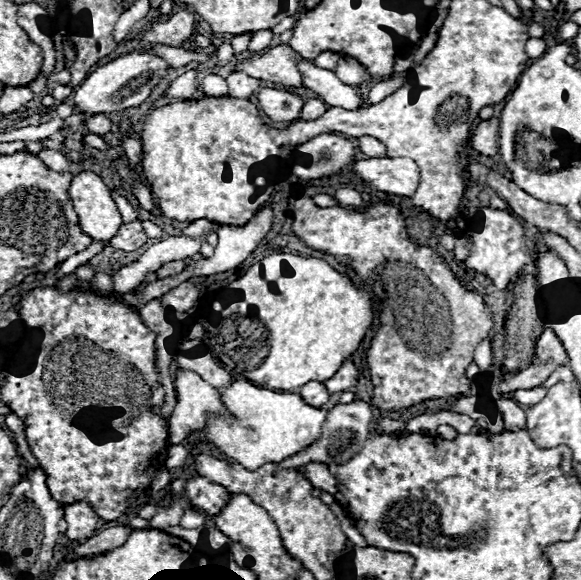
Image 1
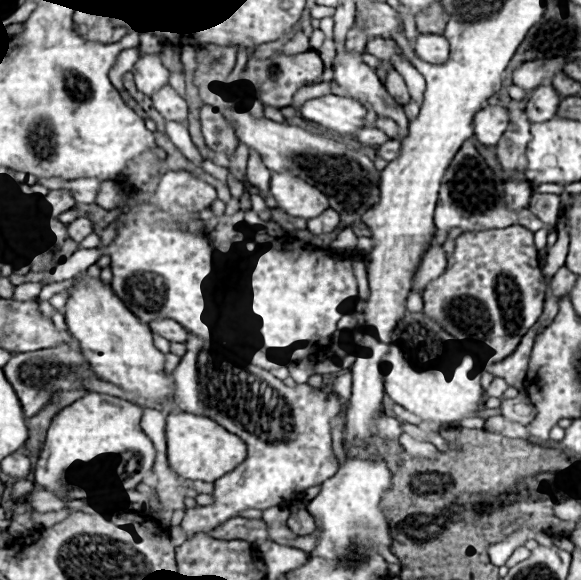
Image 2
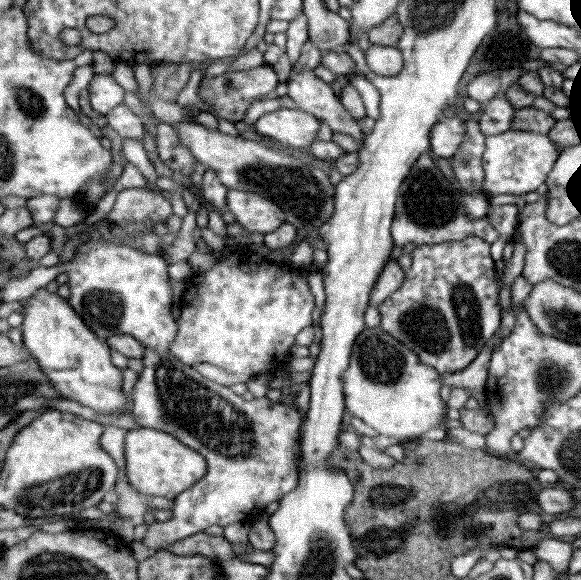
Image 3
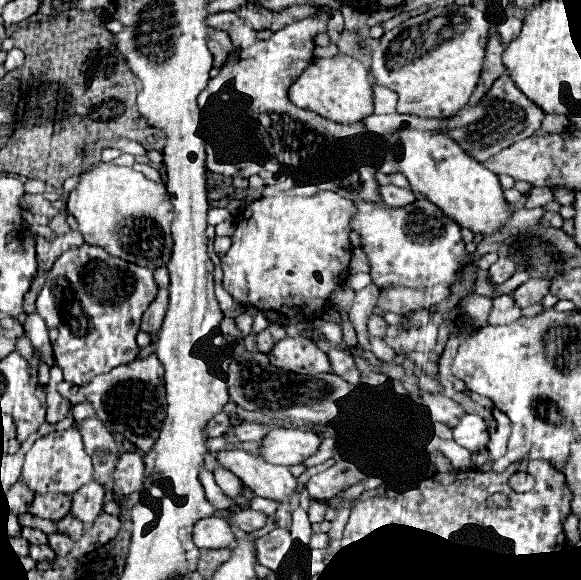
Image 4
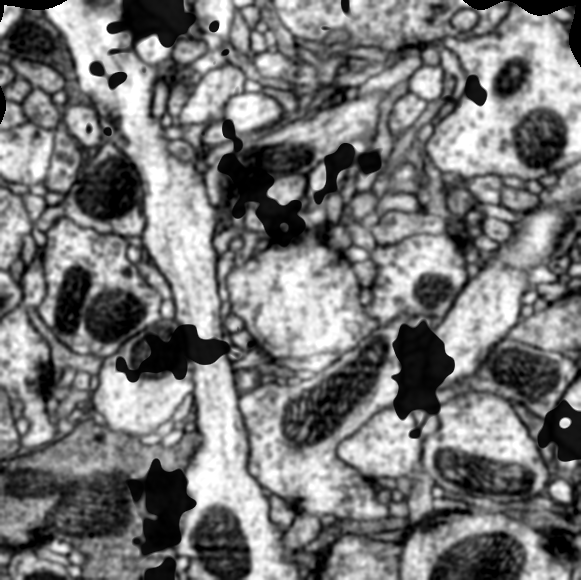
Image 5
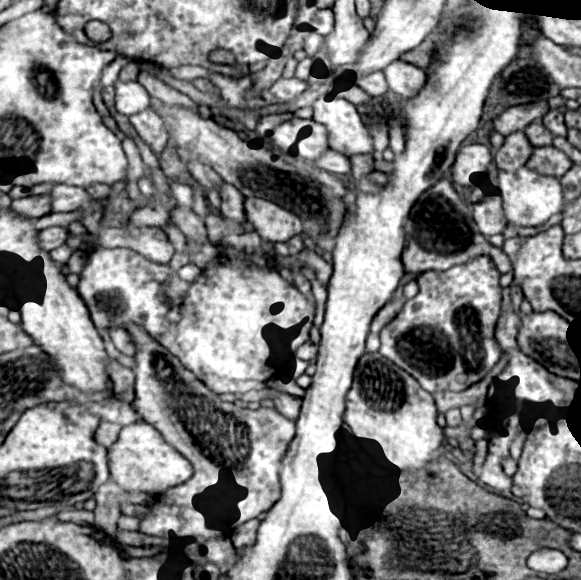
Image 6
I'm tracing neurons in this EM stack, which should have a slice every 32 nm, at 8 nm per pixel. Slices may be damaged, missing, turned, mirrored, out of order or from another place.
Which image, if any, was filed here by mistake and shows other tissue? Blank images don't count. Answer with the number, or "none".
1

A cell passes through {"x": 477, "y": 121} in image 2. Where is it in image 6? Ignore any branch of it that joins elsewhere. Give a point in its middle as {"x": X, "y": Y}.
{"x": 471, "y": 166}

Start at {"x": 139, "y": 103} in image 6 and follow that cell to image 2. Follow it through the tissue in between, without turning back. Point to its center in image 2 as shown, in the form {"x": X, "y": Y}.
{"x": 149, "y": 73}

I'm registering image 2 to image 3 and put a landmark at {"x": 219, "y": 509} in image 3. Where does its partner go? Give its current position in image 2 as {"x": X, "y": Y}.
{"x": 258, "y": 494}

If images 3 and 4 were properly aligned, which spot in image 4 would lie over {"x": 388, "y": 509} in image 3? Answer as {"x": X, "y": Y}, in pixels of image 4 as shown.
{"x": 101, "y": 98}

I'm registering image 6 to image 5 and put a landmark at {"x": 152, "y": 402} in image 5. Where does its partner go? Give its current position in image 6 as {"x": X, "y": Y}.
{"x": 381, "y": 435}

